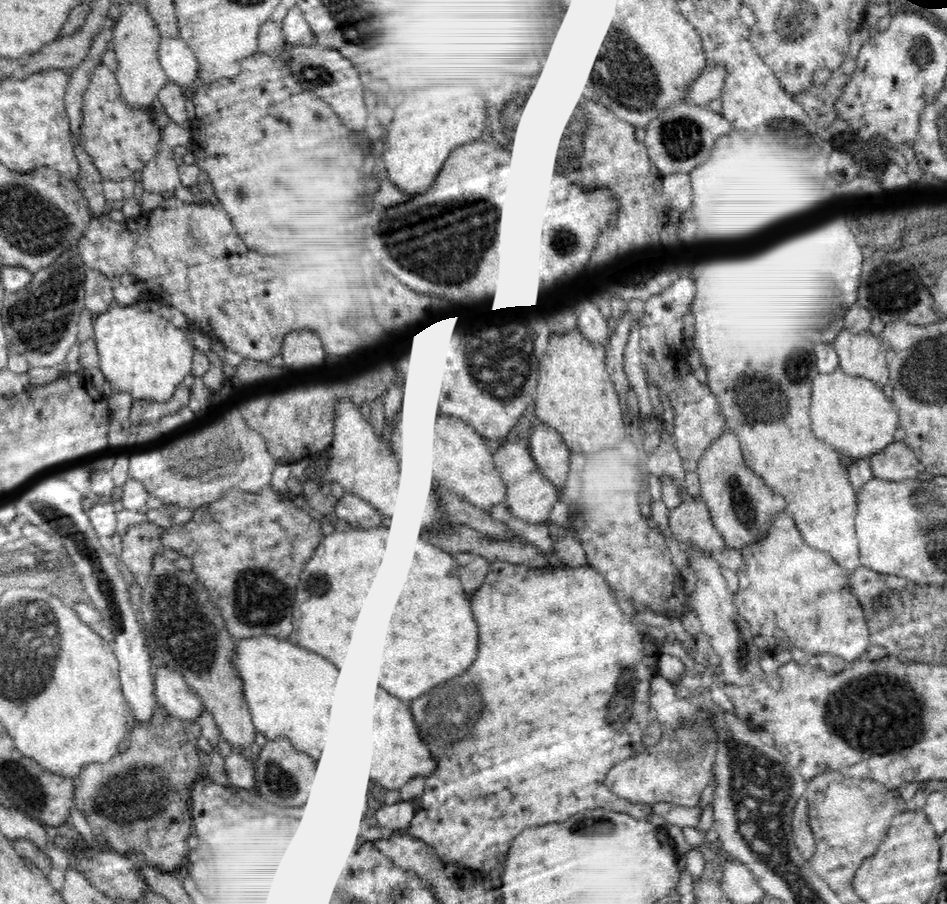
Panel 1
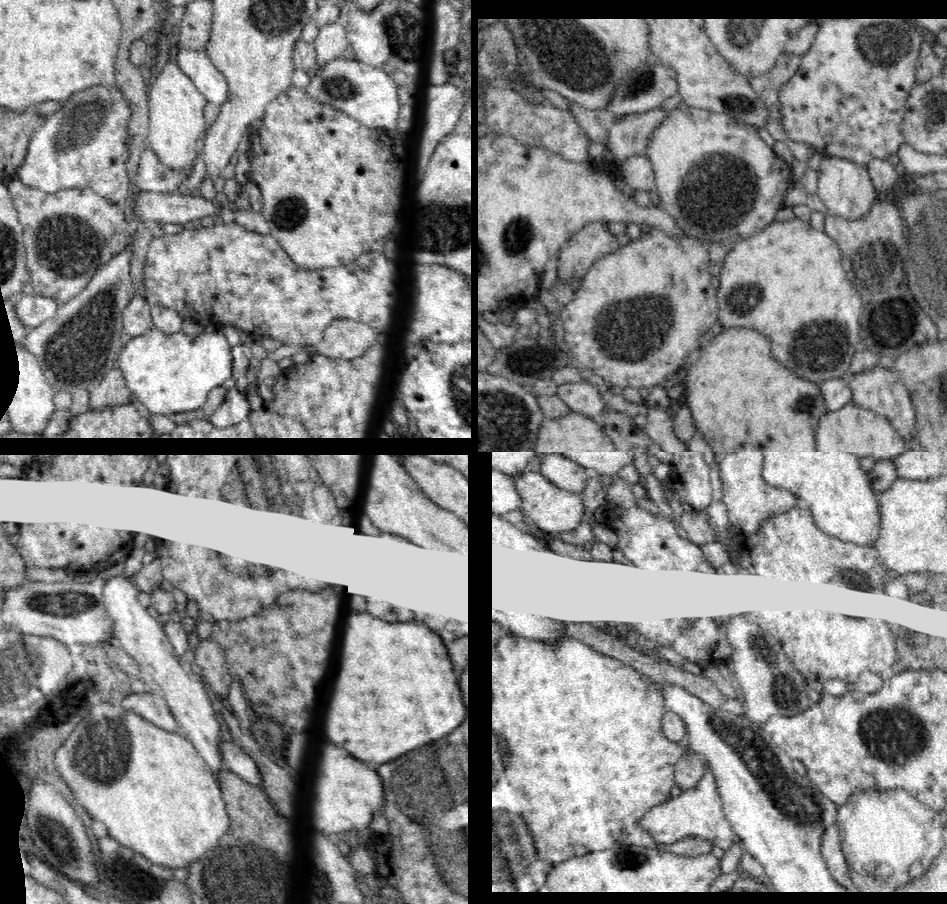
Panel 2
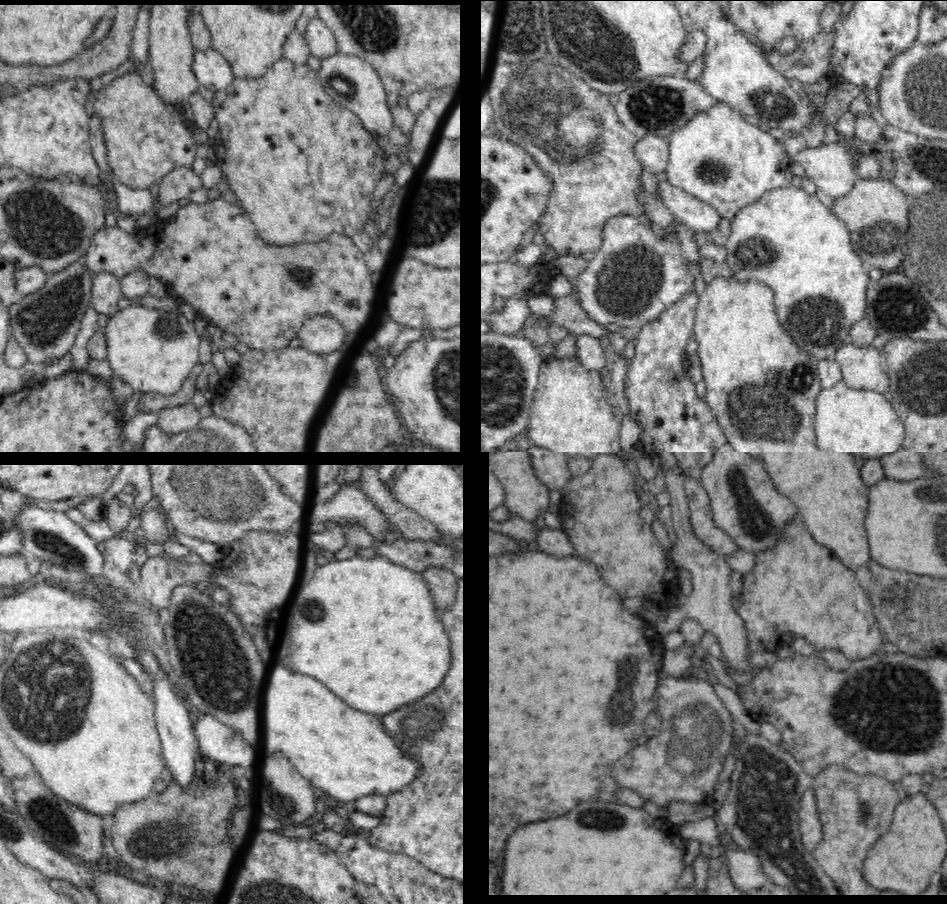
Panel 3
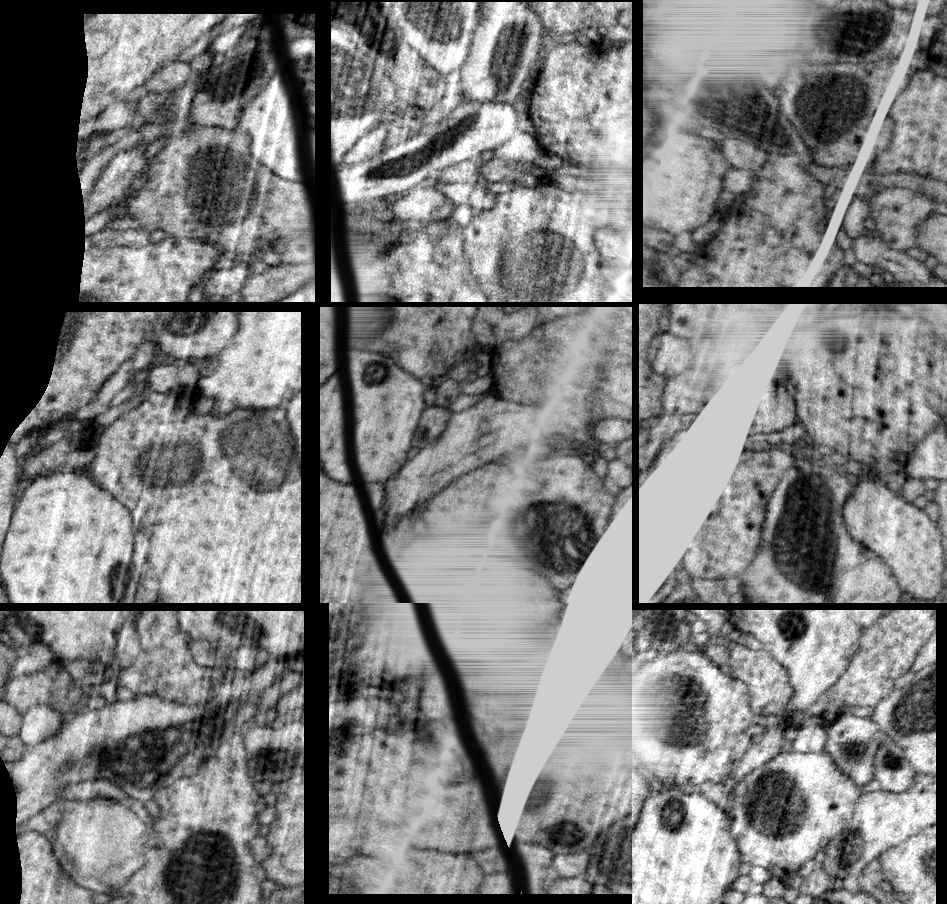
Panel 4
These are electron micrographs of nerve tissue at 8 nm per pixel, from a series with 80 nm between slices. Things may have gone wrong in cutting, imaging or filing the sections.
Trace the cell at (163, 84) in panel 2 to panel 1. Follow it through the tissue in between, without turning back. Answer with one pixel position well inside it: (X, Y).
(140, 77)

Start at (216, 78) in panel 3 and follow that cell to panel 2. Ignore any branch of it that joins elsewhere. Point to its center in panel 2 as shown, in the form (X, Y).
(196, 65)

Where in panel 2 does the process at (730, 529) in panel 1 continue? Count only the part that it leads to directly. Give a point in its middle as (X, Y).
(750, 500)

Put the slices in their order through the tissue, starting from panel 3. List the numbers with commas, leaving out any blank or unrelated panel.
3, 1, 4, 2

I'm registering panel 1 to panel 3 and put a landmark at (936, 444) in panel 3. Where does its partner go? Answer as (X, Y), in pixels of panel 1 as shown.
(937, 435)

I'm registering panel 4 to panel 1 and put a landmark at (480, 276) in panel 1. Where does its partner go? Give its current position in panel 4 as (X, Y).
(777, 576)

